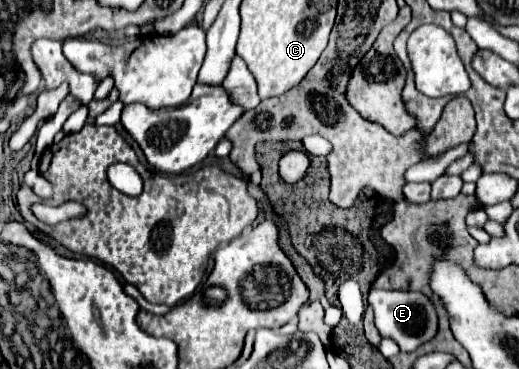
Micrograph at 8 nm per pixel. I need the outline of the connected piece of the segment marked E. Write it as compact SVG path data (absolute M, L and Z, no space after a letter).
M370 288L368 304L374 310L374 322L382 336L390 336L398 342L400 350L412 352L420 344L428 342L438 330L438 318L432 302L420 292L400 292L400 290L382 290Z

